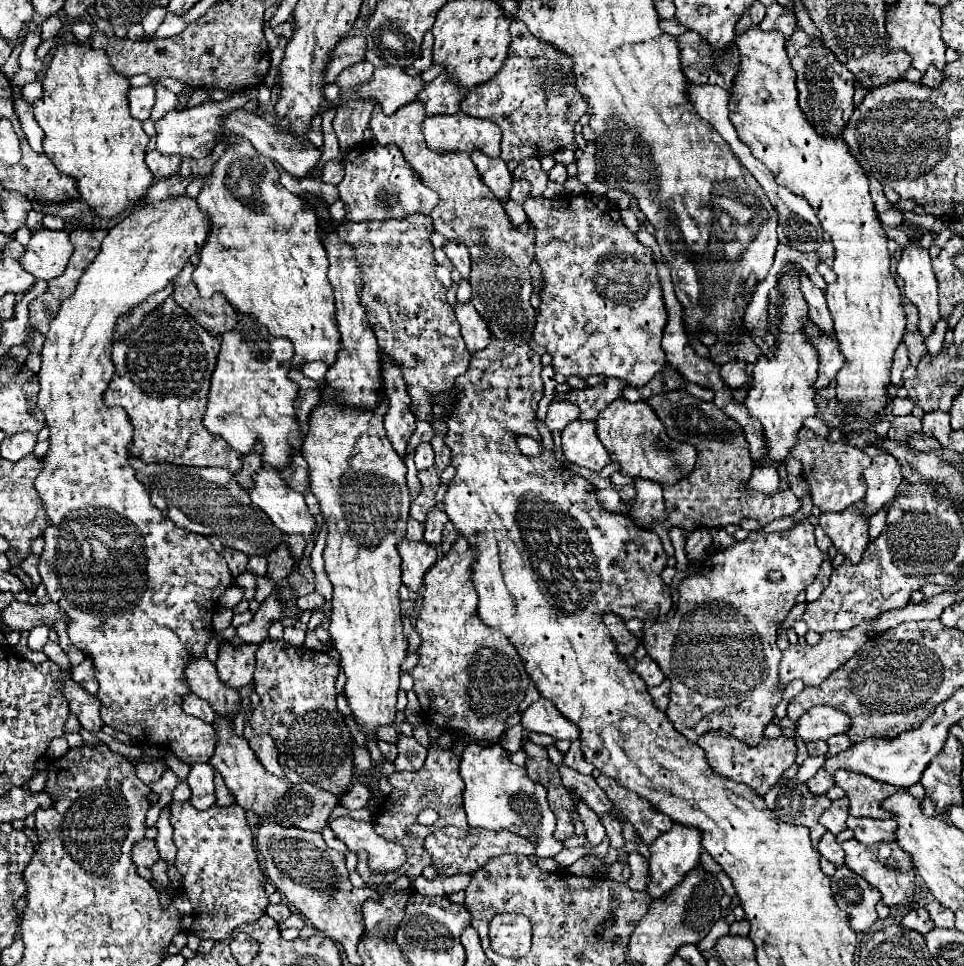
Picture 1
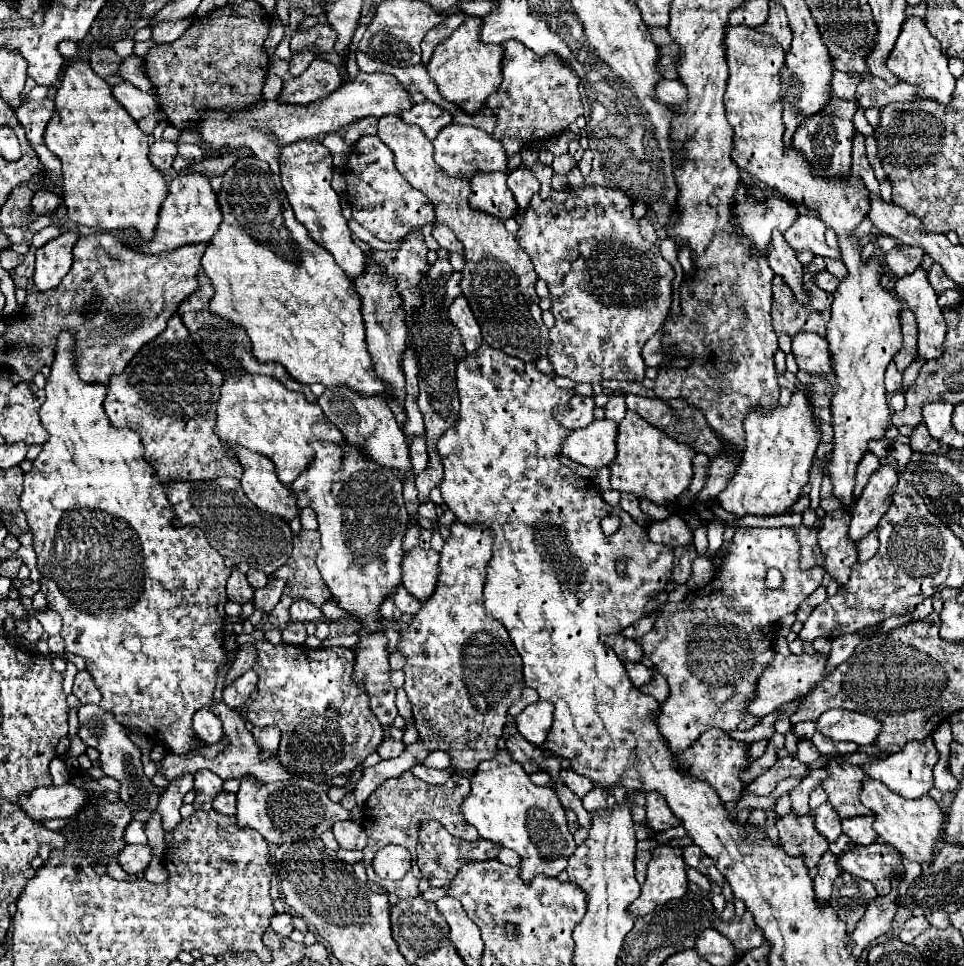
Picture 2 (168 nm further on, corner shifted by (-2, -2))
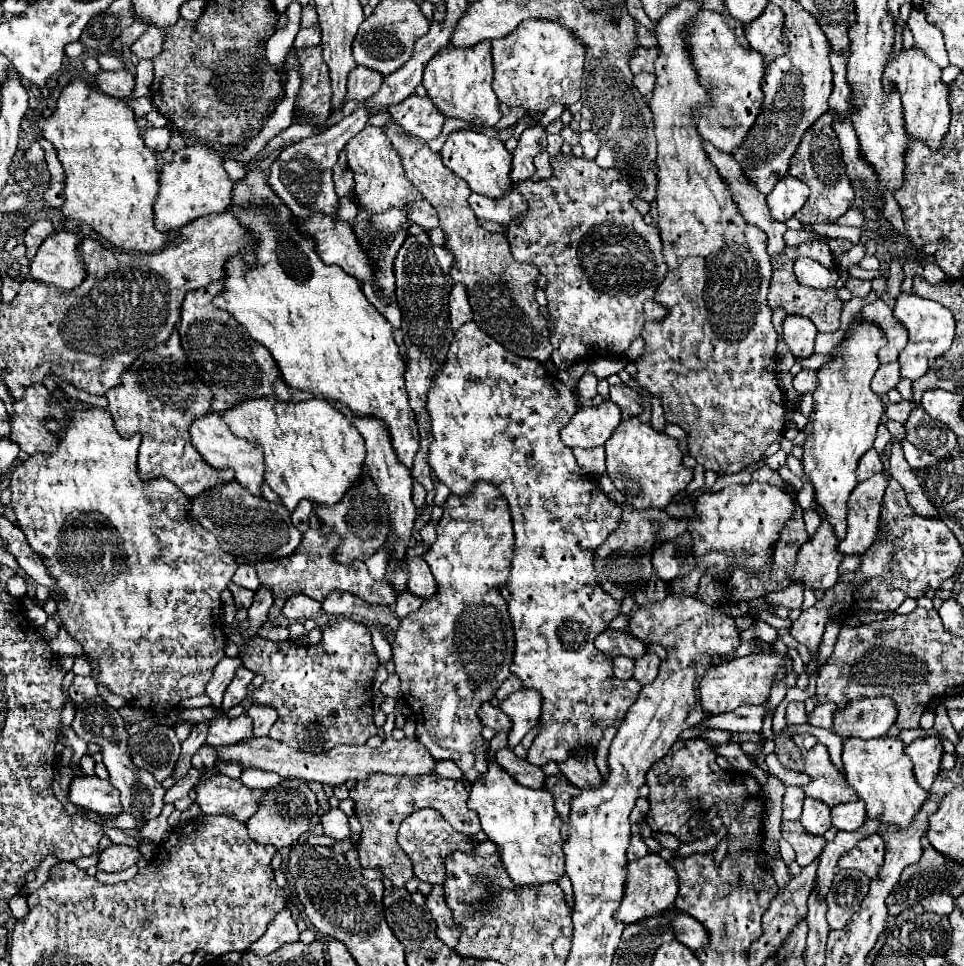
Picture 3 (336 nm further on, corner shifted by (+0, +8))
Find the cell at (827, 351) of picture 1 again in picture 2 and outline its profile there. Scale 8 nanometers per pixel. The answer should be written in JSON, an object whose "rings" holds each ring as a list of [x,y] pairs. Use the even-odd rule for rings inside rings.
{"rings":[[[796,333],[792,339],[792,355],[798,367],[810,375],[826,375],[832,379],[830,355],[826,355],[826,339],[816,333]]]}

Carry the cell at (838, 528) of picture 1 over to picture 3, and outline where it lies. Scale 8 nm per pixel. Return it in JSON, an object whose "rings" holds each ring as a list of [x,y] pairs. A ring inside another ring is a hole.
{"rings":[[[822,521],[814,537],[806,541],[796,557],[796,567],[792,573],[794,581],[802,581],[812,589],[830,589],[838,583],[838,565],[844,555],[838,551],[836,535],[832,535],[832,525]]]}

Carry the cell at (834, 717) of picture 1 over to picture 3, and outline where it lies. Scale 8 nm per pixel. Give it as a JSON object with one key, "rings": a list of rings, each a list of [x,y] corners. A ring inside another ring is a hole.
{"rings":[[[888,697],[862,699],[834,711],[832,731],[840,737],[874,739],[888,733],[896,719],[896,705]]]}

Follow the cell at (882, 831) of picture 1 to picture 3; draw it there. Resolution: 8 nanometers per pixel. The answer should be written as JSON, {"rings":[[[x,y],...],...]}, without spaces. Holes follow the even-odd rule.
{"rings":[[[864,801],[842,803],[832,807],[832,825],[840,831],[854,831],[866,821]]]}

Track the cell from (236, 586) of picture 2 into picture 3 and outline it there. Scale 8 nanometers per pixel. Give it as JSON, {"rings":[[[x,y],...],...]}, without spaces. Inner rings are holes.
{"rings":[[[230,583],[228,589],[234,595],[234,605],[236,607],[250,607],[252,597],[254,597],[254,593],[250,589],[240,589],[240,585],[236,585],[236,583]]]}

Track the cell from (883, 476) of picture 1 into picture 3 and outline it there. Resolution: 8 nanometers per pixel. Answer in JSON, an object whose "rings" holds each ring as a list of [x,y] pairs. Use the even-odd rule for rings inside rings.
{"rings":[[[884,471],[874,473],[866,481],[858,483],[848,501],[848,531],[840,541],[838,551],[844,555],[862,555],[872,545],[878,533],[880,507],[888,477]]]}

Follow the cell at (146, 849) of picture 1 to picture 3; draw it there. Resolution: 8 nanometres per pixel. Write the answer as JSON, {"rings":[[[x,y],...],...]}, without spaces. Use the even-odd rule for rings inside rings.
{"rings":[[[110,845],[100,853],[98,869],[102,871],[122,871],[136,865],[142,859],[142,853],[130,845]]]}

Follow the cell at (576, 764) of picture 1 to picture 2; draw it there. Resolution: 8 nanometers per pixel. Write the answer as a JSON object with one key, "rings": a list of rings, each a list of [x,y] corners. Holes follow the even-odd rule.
{"rings":[[[562,769],[562,771],[560,771],[560,777],[562,777],[564,785],[566,785],[572,793],[576,793],[578,797],[584,797],[584,795],[590,791],[590,787],[594,787],[590,779],[586,779],[586,777],[570,771],[570,769]]]}

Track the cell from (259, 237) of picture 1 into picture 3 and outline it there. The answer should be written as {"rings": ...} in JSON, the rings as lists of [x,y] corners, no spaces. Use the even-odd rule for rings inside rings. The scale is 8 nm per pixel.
{"rings":[[[252,167],[248,177],[234,183],[230,211],[236,213],[236,219],[244,225],[244,229],[248,229],[248,233],[256,233],[256,241],[252,243],[256,265],[248,267],[246,261],[242,261],[242,255],[232,257],[226,265],[224,289],[214,297],[214,305],[232,313],[234,319],[248,329],[250,337],[272,353],[284,381],[292,389],[312,389],[324,399],[346,403],[356,415],[374,415],[384,419],[398,459],[406,467],[412,467],[420,435],[416,415],[408,405],[408,393],[404,389],[406,363],[394,343],[392,325],[364,297],[362,287],[354,277],[344,273],[338,265],[326,265],[320,261],[320,257],[316,257],[316,249],[312,249],[312,241],[296,233],[296,225],[292,225],[292,211],[280,201],[280,197],[276,197],[276,193],[272,193],[264,169]]]}

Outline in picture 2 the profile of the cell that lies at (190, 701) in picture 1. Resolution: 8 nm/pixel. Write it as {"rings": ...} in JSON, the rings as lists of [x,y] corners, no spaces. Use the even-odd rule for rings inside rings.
{"rings":[[[202,709],[202,711],[196,711],[194,715],[194,731],[196,735],[208,743],[208,745],[214,745],[214,743],[220,743],[222,737],[224,737],[224,731],[222,731],[222,723],[220,719],[208,711],[208,709]]]}

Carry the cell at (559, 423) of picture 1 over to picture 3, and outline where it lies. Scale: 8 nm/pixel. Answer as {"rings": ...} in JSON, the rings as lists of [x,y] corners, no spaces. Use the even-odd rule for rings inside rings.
{"rings":[[[586,371],[586,373],[582,375],[582,379],[578,381],[576,389],[574,389],[578,401],[580,401],[580,403],[586,403],[586,401],[590,401],[592,397],[596,397],[596,385],[598,385],[598,379],[596,379],[590,371]]]}

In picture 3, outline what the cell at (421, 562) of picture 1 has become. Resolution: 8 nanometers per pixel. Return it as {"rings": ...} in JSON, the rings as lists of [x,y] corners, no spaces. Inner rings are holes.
{"rings":[[[428,545],[414,547],[412,553],[406,553],[404,569],[408,569],[408,591],[426,599],[438,591],[438,585],[434,581],[434,575],[424,561],[424,551],[428,551]]]}

